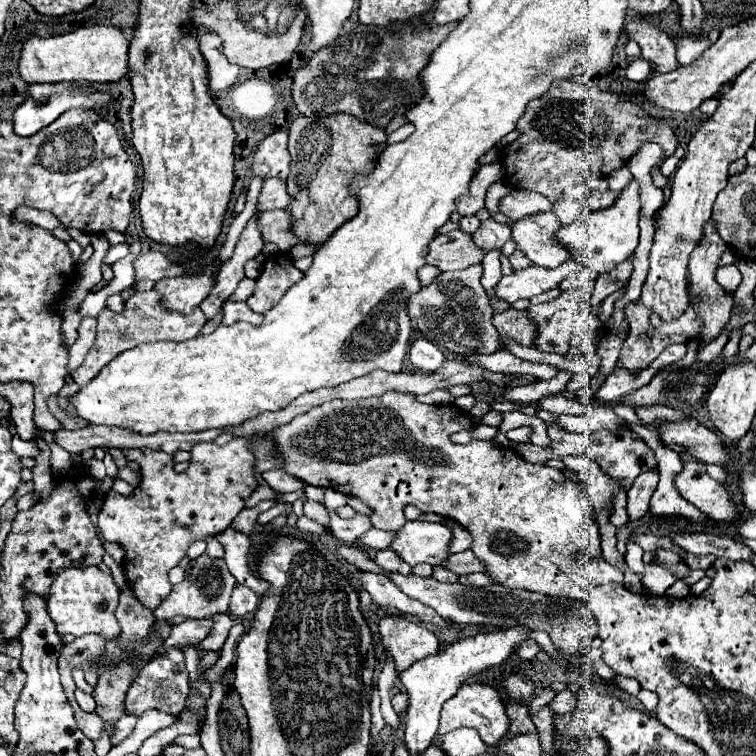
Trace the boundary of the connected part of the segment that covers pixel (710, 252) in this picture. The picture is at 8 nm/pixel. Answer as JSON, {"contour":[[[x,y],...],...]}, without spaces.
{"contour":[[[709,219],[709,223],[703,227],[703,239],[701,239],[701,243],[703,243],[703,245],[699,245],[699,247],[691,253],[691,259],[689,259],[689,283],[691,283],[689,289],[693,289],[691,295],[695,297],[695,311],[703,317],[703,323],[705,323],[703,333],[701,333],[701,337],[703,337],[701,345],[705,345],[705,343],[709,343],[711,339],[715,339],[715,337],[721,333],[723,325],[727,323],[729,313],[731,313],[731,305],[733,305],[733,297],[731,297],[731,295],[723,295],[721,285],[715,283],[717,263],[719,263],[723,251],[727,249],[725,241],[723,241],[723,239],[719,237],[719,233],[717,233],[715,219]]]}

